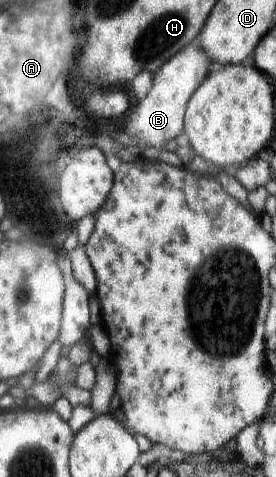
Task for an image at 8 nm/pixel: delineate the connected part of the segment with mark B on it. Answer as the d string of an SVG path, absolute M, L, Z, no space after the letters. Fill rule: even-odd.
M195 39L192 45L178 52L154 73L153 87L147 96L135 105L135 113L127 121L127 129L143 143L161 150L168 142L181 136L184 131L184 114L187 103L199 85L206 79L211 68L215 68Z

